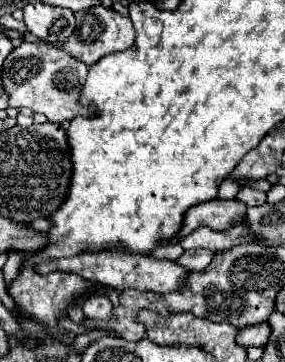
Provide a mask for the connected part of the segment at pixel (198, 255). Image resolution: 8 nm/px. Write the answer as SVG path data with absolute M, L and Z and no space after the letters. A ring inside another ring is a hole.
M197 248L197 250L185 250L185 254L181 258L177 258L177 262L195 272L195 270L203 270L205 266L209 266L209 262L213 260L213 256L215 256L213 250Z

